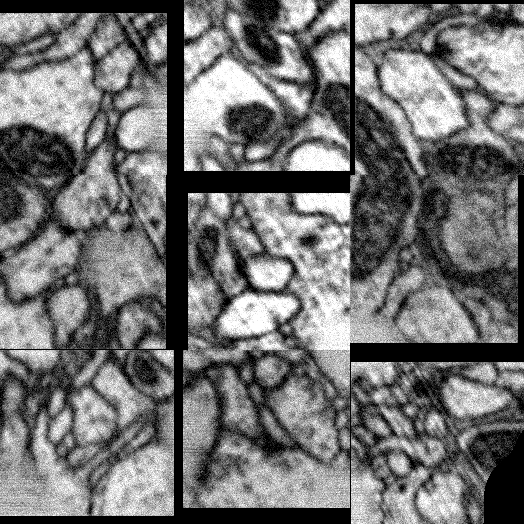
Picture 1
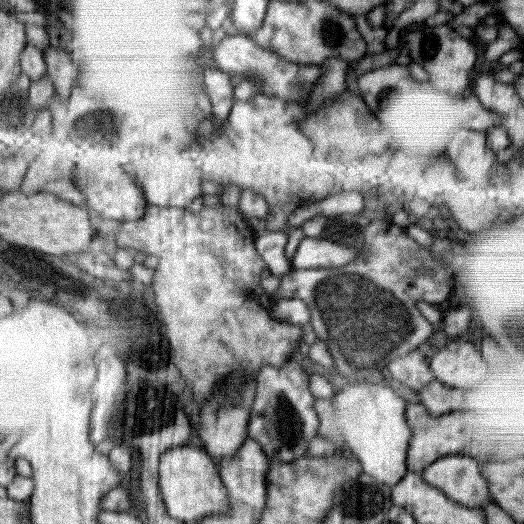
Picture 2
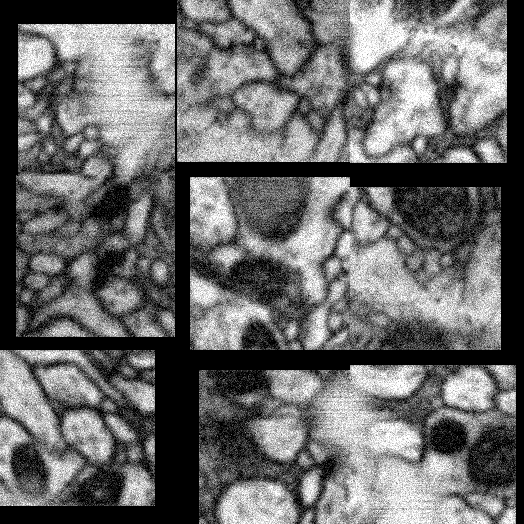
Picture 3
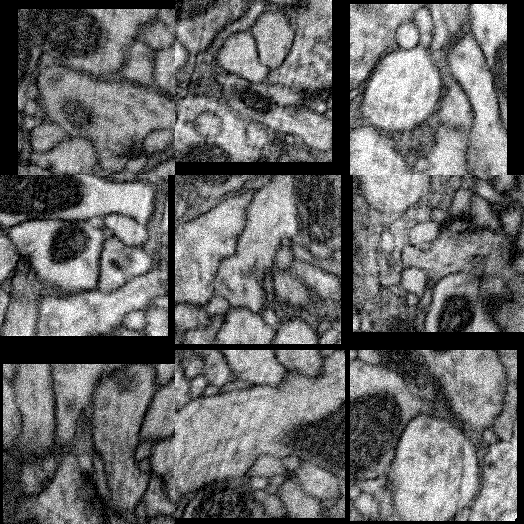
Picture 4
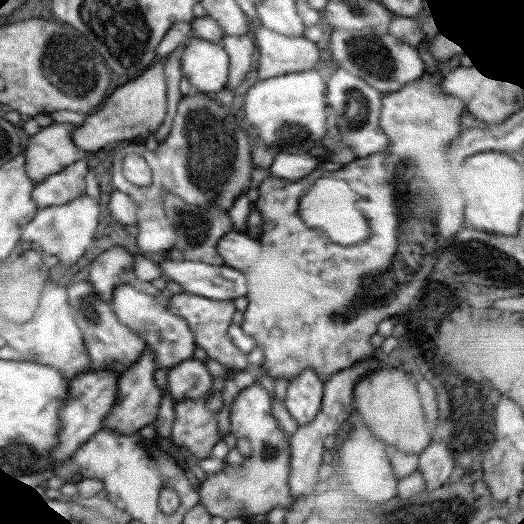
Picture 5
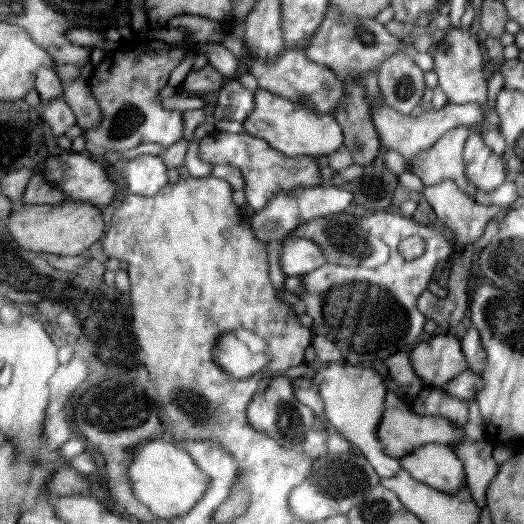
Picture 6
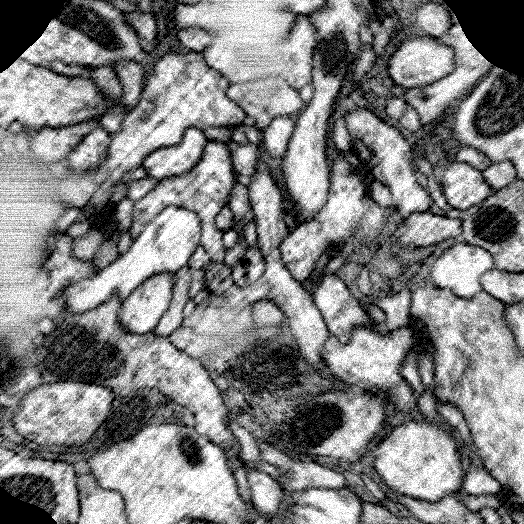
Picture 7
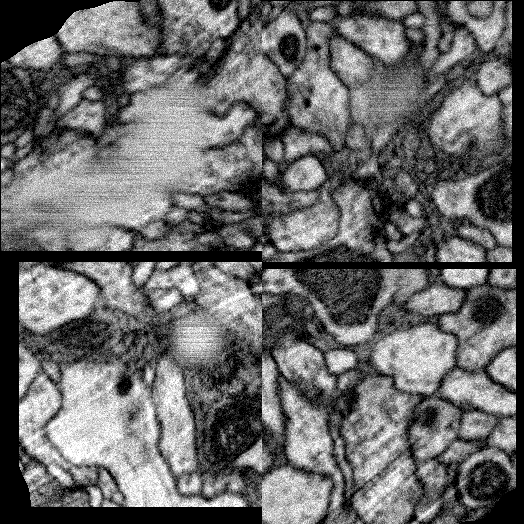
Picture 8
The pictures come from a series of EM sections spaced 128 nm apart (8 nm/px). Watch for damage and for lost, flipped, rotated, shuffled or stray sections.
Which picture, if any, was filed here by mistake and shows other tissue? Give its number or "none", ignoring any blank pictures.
none

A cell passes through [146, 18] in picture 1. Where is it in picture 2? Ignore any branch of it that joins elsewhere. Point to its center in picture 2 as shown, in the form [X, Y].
[372, 422]

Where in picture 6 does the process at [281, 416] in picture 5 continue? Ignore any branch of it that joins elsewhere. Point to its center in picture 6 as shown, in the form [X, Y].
[175, 157]

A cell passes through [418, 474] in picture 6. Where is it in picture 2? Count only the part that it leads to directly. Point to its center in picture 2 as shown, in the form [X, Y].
[462, 478]

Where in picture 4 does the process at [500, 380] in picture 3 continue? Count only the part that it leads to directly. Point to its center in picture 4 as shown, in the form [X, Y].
[140, 66]

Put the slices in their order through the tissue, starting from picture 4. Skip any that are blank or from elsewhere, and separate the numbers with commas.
4, 3, 7, 8, 2, 6, 5, 1

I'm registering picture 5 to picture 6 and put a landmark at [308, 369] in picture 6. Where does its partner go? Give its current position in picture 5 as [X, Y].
[292, 153]

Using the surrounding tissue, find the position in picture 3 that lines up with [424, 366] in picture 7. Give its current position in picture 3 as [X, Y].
[321, 466]

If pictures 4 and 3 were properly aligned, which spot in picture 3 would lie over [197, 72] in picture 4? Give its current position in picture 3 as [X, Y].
[431, 397]

